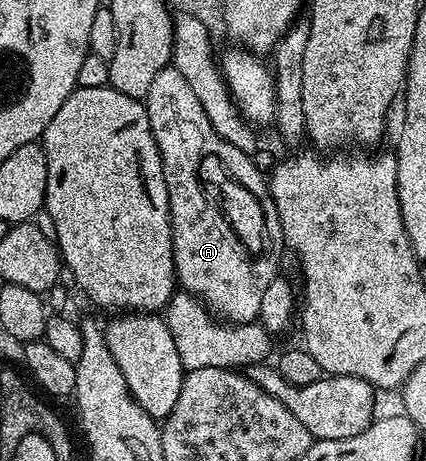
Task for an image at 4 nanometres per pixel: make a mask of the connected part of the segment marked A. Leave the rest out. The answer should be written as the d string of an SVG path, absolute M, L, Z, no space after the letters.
M174 67L162 69L157 79L153 79L145 104L153 139L161 151L169 191L173 259L178 284L191 296L198 297L216 318L227 323L254 322L261 311L265 287L269 287L276 277L271 273L271 265L251 265L251 261L243 257L243 249L239 249L239 241L231 237L231 229L215 217L215 205L199 197L203 187L195 178L195 161L199 161L199 153L203 153L203 149L219 149L219 153L227 157L227 165L239 173L237 180L244 181L244 185L250 186L263 199L270 219L279 220L268 178L255 166L256 158L252 154L233 147L233 143L227 143L217 135L217 131L213 131L209 115L205 115L205 107L201 107L201 99L193 95L189 83L181 79Z

